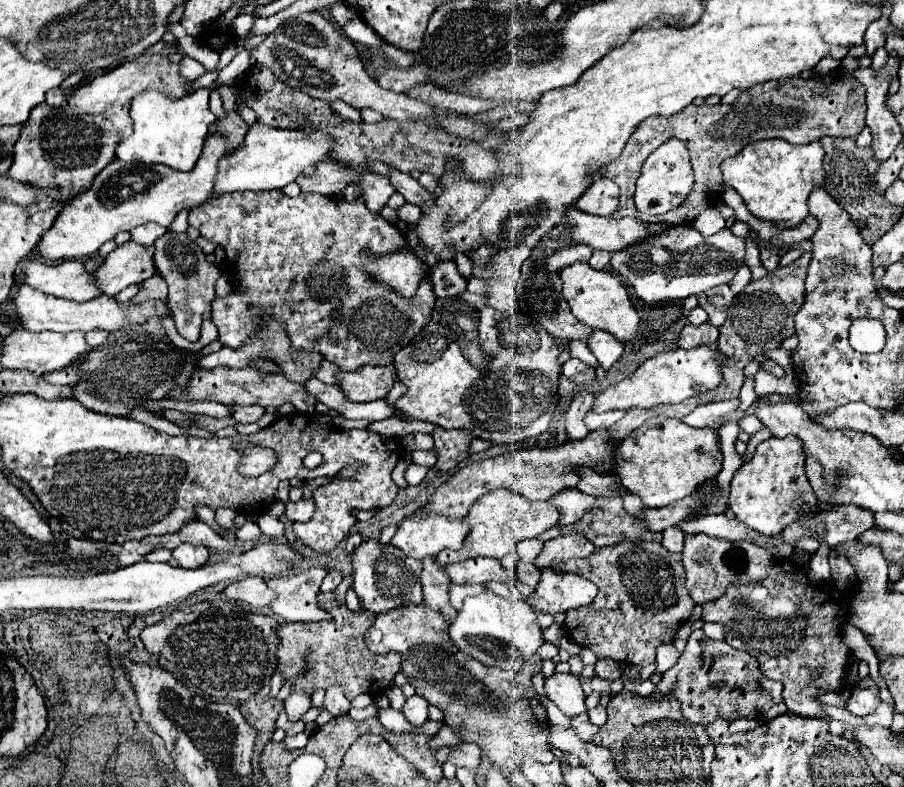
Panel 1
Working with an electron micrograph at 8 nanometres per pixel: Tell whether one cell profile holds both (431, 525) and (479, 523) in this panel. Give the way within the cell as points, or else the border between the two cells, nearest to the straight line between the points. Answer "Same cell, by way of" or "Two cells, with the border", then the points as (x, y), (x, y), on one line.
Two cells, with the border (435, 557), (442, 550), (445, 549), (452, 549), (455, 551), (462, 549), (464, 538), (466, 538), (468, 531), (465, 519)

